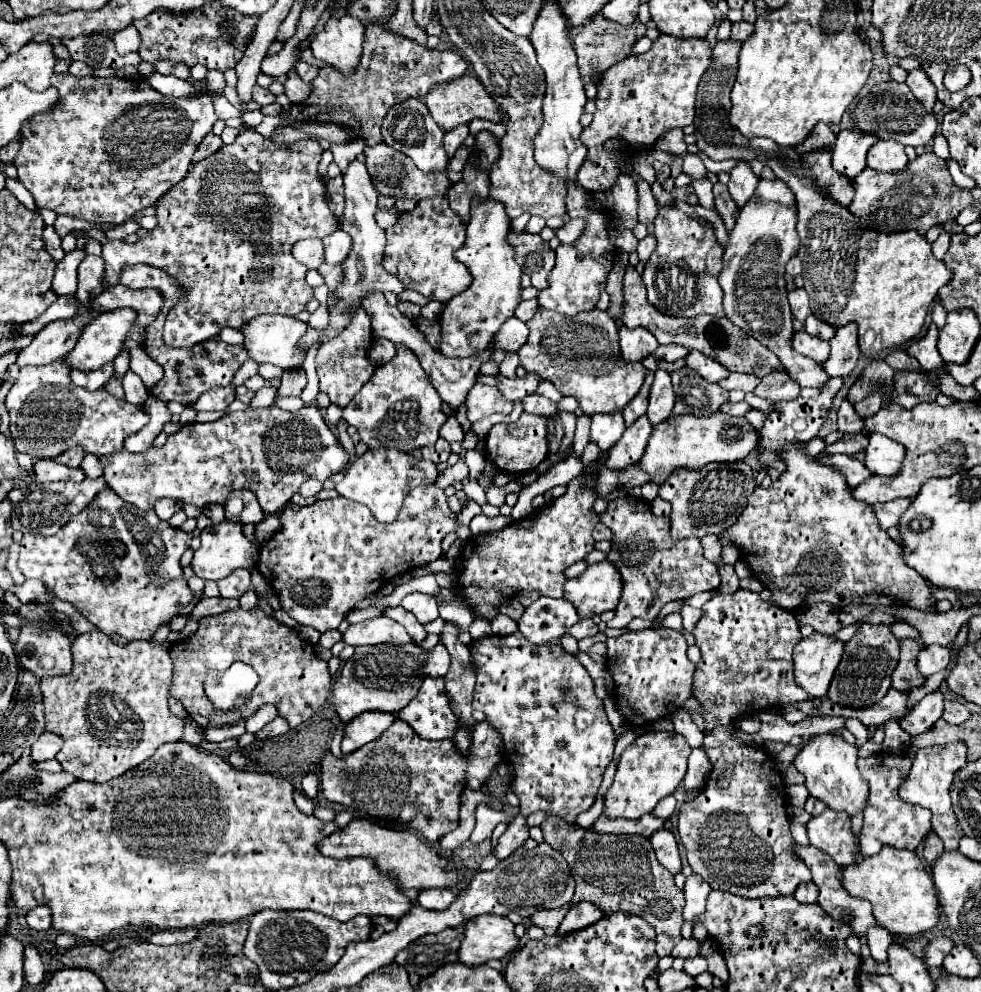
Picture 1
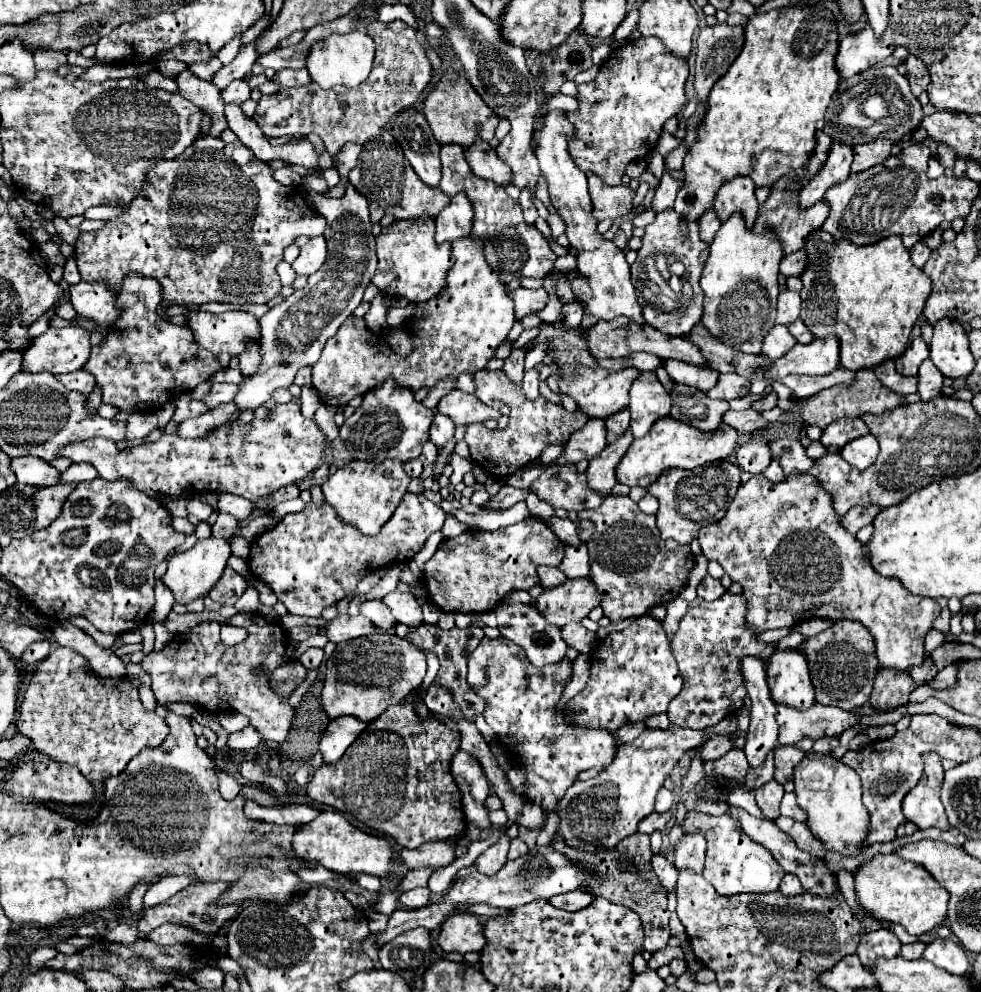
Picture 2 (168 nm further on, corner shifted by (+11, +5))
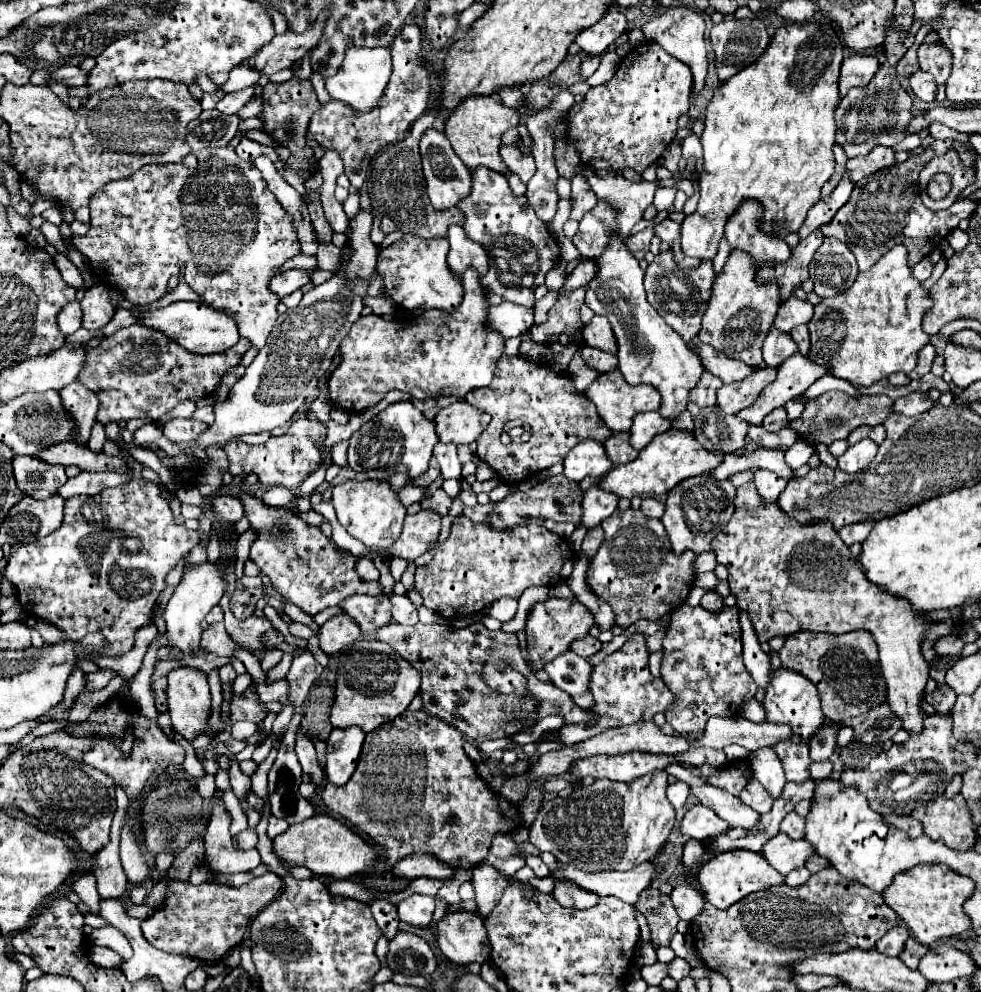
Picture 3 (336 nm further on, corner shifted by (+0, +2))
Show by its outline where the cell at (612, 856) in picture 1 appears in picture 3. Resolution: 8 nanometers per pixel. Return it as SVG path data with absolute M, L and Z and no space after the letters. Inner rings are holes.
M651 887L647 889L647 893L641 893L635 907L647 919L647 925L651 929L651 943L669 945L673 935L677 933L677 923L679 923L679 917L675 913L675 907L671 905L671 899Z

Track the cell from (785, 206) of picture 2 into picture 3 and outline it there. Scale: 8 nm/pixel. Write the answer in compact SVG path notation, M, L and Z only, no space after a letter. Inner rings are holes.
M815 231L811 233L807 239L799 241L797 247L793 247L793 255L787 263L783 265L767 265L765 269L759 271L757 275L757 281L759 285L767 285L767 283L777 283L779 287L779 297L781 297L781 303L785 303L793 291L797 287L803 285L803 281L809 277L807 275L807 267L817 251L817 247L823 243L823 233L821 231Z

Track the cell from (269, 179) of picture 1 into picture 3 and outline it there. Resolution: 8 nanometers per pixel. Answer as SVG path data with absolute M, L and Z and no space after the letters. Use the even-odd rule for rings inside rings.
M223 147L223 149L215 149L215 151L205 151L205 153L189 153L185 155L181 161L177 163L165 163L165 165L159 165L159 163L151 163L151 165L145 165L141 167L137 173L133 173L131 177L123 179L123 181L113 181L113 183L107 183L103 185L93 197L91 197L91 203L89 203L89 209L91 209L91 229L85 233L85 235L73 235L73 243L75 247L91 261L91 267L95 271L95 275L107 283L107 285L117 285L115 289L133 305L151 305L155 301L155 297L163 297L167 293L167 283L173 275L181 277L201 299L205 305L217 309L217 311L225 311L225 313L233 313L233 319L239 327L239 333L247 339L251 339L253 347L261 349L277 321L277 305L279 305L279 299L277 297L271 297L271 291L267 289L267 281L271 281L271 277L275 277L275 269L281 267L285 261L293 259L295 255L301 253L299 249L299 243L297 243L297 235L295 235L295 229L291 225L291 219L287 217L285 209L279 205L279 201L275 201L275 195L267 189L267 183L263 181L263 175L255 169L255 165L251 161L243 161L235 155L233 149L229 147Z

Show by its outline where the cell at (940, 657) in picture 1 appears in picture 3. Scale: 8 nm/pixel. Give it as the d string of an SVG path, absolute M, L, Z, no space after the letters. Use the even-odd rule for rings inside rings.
M941 685L931 695L925 695L925 701L935 707L935 713L937 715L949 717L951 715L951 709L953 709L953 703L955 703L955 693L947 685Z

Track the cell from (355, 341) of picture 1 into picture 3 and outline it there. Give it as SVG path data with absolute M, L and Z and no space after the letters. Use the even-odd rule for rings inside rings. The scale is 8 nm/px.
M465 273L461 277L465 297L453 313L439 313L439 311L425 311L423 315L409 319L409 321L387 321L379 315L361 317L353 327L351 333L343 339L341 351L343 359L339 367L329 377L329 399L333 405L339 405L347 411L363 411L367 407L377 405L389 391L397 389L409 393L415 399L429 399L441 395L453 395L463 399L469 391L481 389L491 385L495 373L495 361L503 355L505 339L499 333L489 331L485 327L487 319L487 303L483 297L483 287L475 273Z

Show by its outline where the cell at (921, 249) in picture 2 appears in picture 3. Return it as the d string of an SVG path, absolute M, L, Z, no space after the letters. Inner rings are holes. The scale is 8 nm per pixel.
M925 257L923 261L919 261L919 265L913 265L913 267L911 267L911 273L913 273L913 277L915 277L917 281L929 279L929 277L931 277L931 271L933 271L933 265L931 265L929 257Z

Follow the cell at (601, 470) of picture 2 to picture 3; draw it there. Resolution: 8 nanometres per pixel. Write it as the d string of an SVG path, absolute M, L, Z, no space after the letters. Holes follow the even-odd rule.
M599 485L587 489L583 495L583 503L581 503L583 507L581 525L587 529L601 525L605 519L609 519L617 511L617 501L619 497L599 489Z

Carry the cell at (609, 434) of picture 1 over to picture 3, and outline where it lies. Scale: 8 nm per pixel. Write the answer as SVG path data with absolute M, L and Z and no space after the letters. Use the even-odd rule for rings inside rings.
M591 439L583 441L583 445L575 445L575 449L571 449L571 453L565 457L563 465L563 475L575 483L585 477L601 479L613 467L611 461L607 461L607 455L603 453L603 445Z

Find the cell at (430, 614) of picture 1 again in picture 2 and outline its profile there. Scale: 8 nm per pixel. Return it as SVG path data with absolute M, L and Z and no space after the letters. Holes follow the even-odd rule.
M394 590L388 596L384 596L384 604L390 606L394 618L400 624L406 624L406 626L412 626L412 628L422 624L422 606L414 598L414 594Z

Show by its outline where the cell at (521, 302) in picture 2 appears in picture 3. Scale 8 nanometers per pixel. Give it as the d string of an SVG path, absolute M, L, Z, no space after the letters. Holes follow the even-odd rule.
M505 301L487 309L485 325L505 339L519 337L523 331L533 327L533 309Z

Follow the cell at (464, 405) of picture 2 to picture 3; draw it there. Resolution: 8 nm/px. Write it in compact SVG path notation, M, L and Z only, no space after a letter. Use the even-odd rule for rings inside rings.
M455 401L453 405L443 407L433 421L435 421L435 433L441 443L469 445L481 435L491 417L467 405L467 401Z

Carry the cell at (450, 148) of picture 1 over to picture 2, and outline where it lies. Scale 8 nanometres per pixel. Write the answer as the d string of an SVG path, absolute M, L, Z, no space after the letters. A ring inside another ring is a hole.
M442 144L440 160L442 160L440 190L446 192L448 196L454 196L460 190L466 192L468 200L474 206L472 232L484 240L484 254L488 258L488 264L500 272L500 278L504 280L504 284L522 276L544 278L554 268L556 254L550 250L548 240L532 224L524 222L520 206L512 202L506 190L502 186L496 186L494 182L486 182L472 174L470 166L464 160L462 146Z

